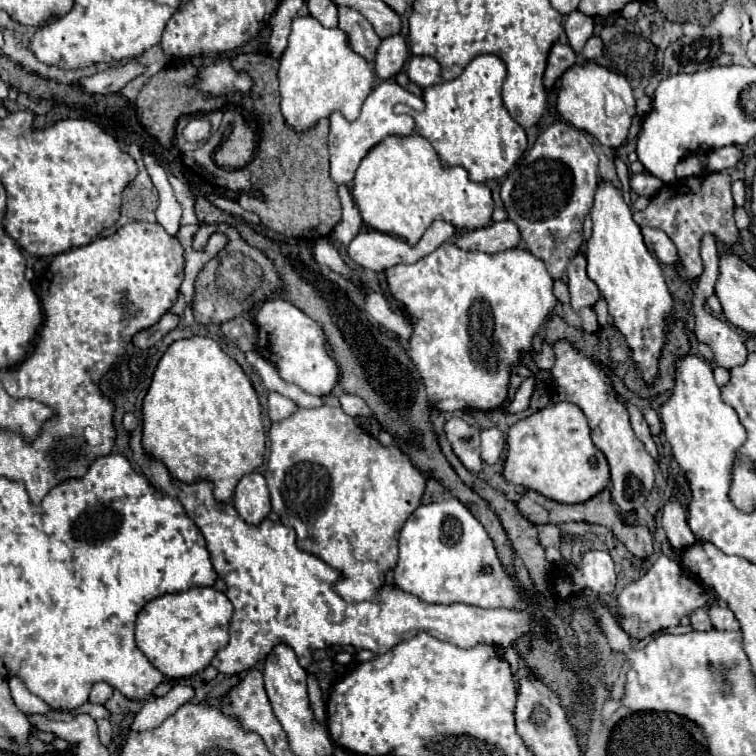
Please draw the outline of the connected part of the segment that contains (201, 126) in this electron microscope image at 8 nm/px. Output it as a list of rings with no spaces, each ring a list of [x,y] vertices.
[[[193,118],[193,120],[185,126],[185,130],[183,130],[185,140],[189,140],[189,142],[207,140],[207,138],[209,138],[209,132],[211,132],[211,126],[209,126],[209,122],[205,122],[203,118]]]

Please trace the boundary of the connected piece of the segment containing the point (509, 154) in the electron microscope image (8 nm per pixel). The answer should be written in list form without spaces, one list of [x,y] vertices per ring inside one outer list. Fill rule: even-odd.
[[[481,54],[467,64],[467,68],[463,70],[463,74],[459,78],[427,88],[423,92],[423,100],[425,100],[423,114],[413,114],[415,132],[433,144],[441,162],[445,166],[467,168],[469,178],[473,182],[487,182],[493,178],[503,178],[515,166],[515,162],[523,156],[523,152],[527,148],[525,130],[509,116],[509,112],[505,110],[503,100],[501,100],[501,86],[503,86],[505,76],[507,76],[507,70],[505,70],[505,64],[501,58],[497,58],[493,54]]]

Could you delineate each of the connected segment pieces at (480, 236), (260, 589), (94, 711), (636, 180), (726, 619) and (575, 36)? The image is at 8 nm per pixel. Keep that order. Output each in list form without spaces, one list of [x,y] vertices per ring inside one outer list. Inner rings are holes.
[[[505,220],[505,222],[493,222],[487,228],[467,232],[459,238],[455,238],[455,244],[463,250],[479,250],[487,254],[503,252],[507,248],[517,248],[521,240],[519,228],[515,222]]]
[[[173,480],[177,488],[183,490],[183,498],[179,496],[179,502],[185,506],[187,516],[201,528],[205,540],[207,540],[207,550],[211,554],[211,562],[219,574],[219,578],[225,580],[227,584],[227,598],[235,606],[235,614],[229,624],[229,644],[217,652],[213,658],[211,666],[215,666],[219,672],[233,676],[245,670],[255,668],[261,660],[267,658],[267,654],[277,646],[277,644],[287,644],[295,650],[299,664],[309,666],[311,664],[311,654],[313,650],[325,648],[325,646],[355,646],[359,650],[371,650],[375,654],[383,654],[395,644],[413,638],[419,632],[427,632],[429,636],[455,644],[459,648],[471,648],[477,644],[491,644],[497,648],[511,648],[517,644],[519,638],[527,636],[533,630],[533,620],[539,620],[531,612],[517,612],[517,610],[507,610],[507,608],[479,608],[471,604],[427,604],[421,602],[415,594],[403,592],[397,586],[383,584],[379,588],[379,600],[377,602],[353,602],[347,604],[335,590],[333,584],[341,578],[337,570],[327,566],[323,560],[319,560],[313,554],[307,554],[297,548],[295,544],[295,532],[283,524],[263,520],[259,526],[249,526],[241,520],[241,516],[231,508],[231,512],[225,512],[225,506],[219,504],[213,498],[213,484],[209,480],[197,482],[197,484],[181,484]]]
[[[87,702],[87,704],[83,704],[81,708],[77,708],[73,714],[79,714],[79,712],[83,712],[83,714],[89,714],[91,718],[109,718],[111,716],[111,712],[103,706],[103,704],[91,704],[91,702]]]
[[[631,174],[631,176],[629,176],[629,186],[631,186],[631,190],[633,190],[635,194],[649,198],[649,196],[653,196],[653,194],[663,186],[663,182],[661,182],[659,178],[655,178],[655,176]]]
[[[711,606],[709,608],[709,618],[711,618],[711,622],[717,630],[739,630],[739,622],[729,608]]]
[[[571,12],[565,20],[565,34],[569,38],[569,46],[581,54],[585,42],[593,36],[593,18],[581,12]]]

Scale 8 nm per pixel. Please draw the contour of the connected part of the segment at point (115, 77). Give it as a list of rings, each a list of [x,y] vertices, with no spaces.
[[[129,60],[127,64],[119,64],[119,66],[107,68],[105,72],[97,72],[93,76],[81,78],[77,84],[87,94],[117,94],[129,80],[139,76],[143,70],[145,68],[139,62]]]

